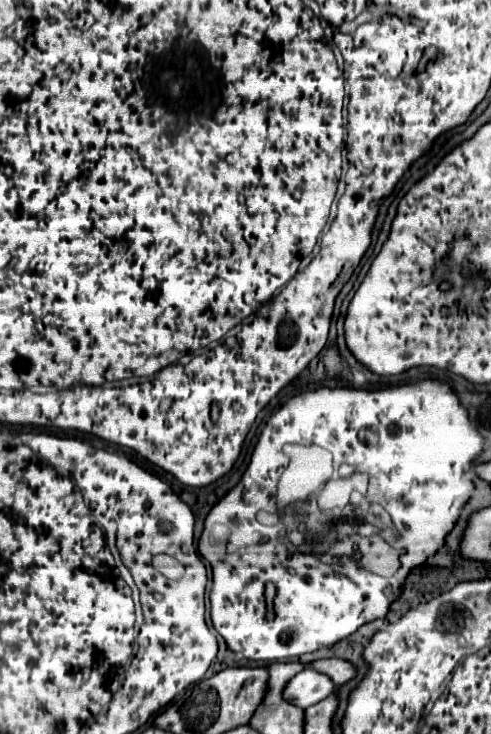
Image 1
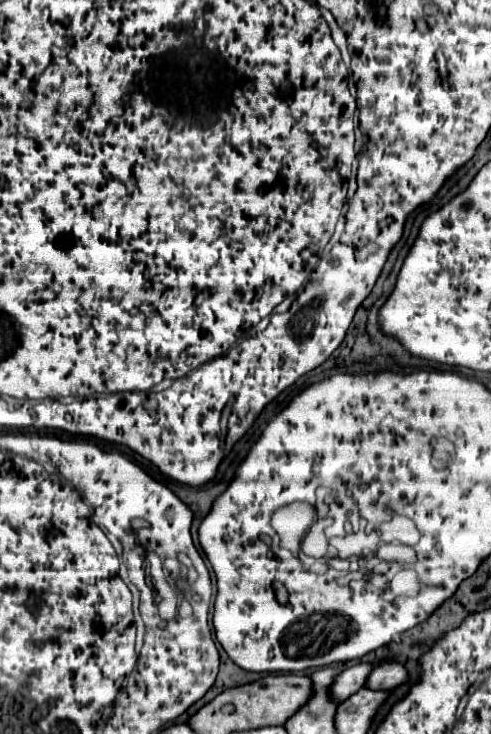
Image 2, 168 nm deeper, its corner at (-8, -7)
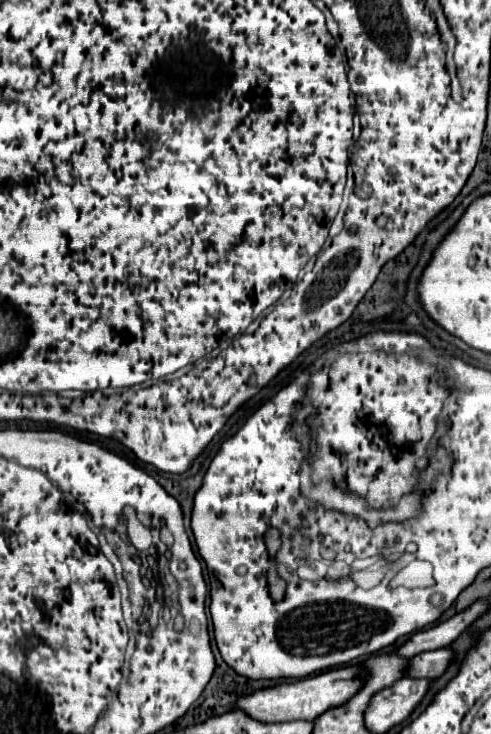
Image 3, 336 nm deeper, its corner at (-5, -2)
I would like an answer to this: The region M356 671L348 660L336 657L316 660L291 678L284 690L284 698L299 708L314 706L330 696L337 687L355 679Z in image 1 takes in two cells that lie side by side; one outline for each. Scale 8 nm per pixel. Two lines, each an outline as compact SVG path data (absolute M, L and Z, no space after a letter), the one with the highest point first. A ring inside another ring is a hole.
M336 657L316 660L310 666L317 673L326 674L327 677L330 677L336 687L344 686L346 682L350 682L357 676L357 669L351 662Z
M306 666L287 683L284 698L294 706L307 708L325 700L336 688L334 681L326 674L317 673L311 666Z

